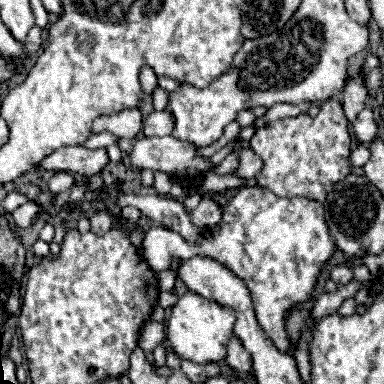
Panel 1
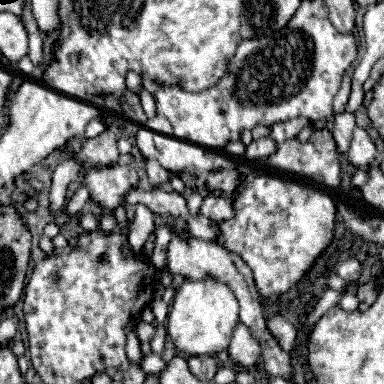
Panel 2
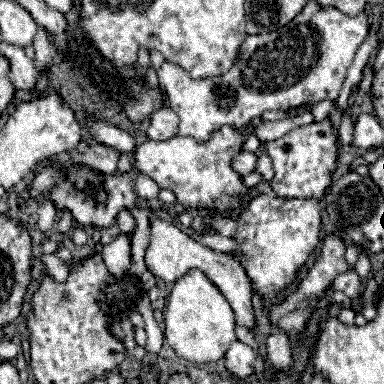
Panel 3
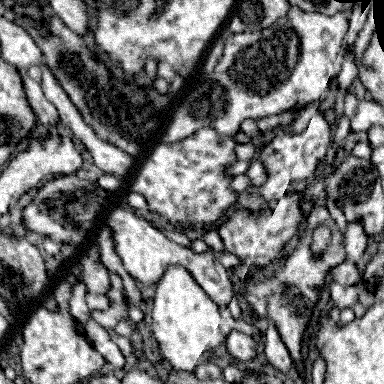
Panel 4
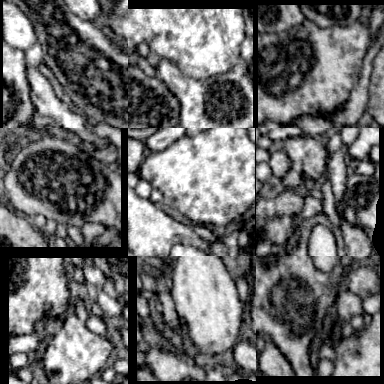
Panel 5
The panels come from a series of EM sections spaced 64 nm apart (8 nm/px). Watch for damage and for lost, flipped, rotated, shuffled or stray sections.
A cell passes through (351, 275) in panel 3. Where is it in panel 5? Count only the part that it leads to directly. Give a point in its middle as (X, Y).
(361, 281)

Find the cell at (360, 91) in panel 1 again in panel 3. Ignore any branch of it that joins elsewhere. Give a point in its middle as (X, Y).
(347, 128)

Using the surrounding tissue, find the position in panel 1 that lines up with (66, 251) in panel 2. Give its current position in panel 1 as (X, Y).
(62, 260)

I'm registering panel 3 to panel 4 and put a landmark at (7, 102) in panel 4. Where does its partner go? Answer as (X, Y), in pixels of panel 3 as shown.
(0, 82)

